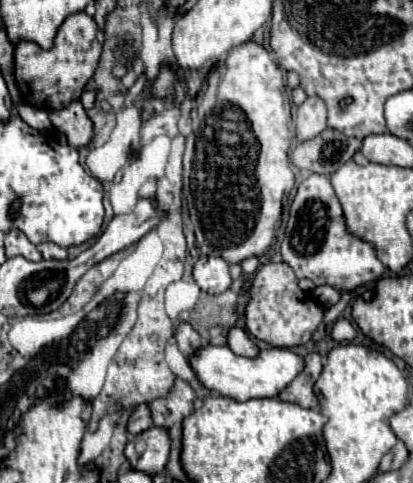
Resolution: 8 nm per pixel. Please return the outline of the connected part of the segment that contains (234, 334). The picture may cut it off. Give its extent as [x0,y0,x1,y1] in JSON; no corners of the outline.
[228,327,258,357]

